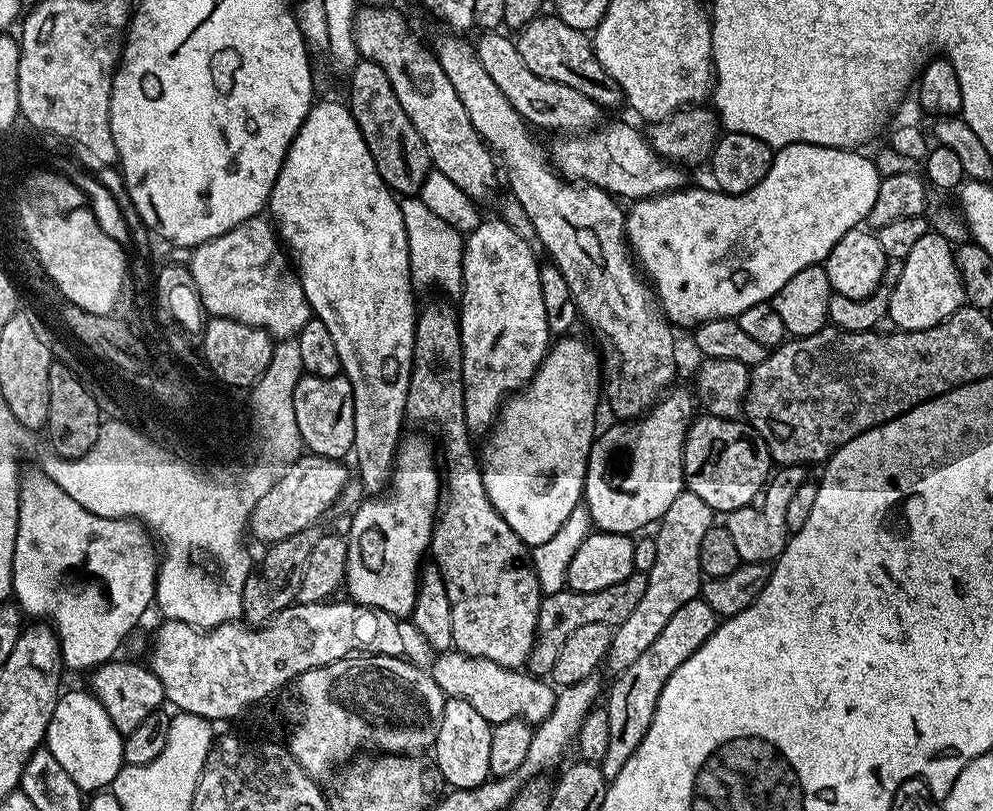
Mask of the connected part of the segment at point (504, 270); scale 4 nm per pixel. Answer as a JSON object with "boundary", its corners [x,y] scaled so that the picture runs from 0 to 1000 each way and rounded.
{"boundary":[[[506,269],[499,271],[488,270],[479,280],[476,286],[470,287],[467,298],[467,353],[462,361],[461,369],[461,393],[463,396],[463,420],[465,422],[465,466],[467,467],[467,519],[471,523],[472,534],[490,534],[496,527],[497,519],[503,514],[508,494],[513,488],[532,477],[532,472],[538,466],[538,461],[544,455],[544,448],[548,445],[548,438],[552,435],[554,428],[554,411],[550,402],[550,382],[546,377],[546,353],[544,351],[544,326],[541,312],[526,298],[523,289],[518,289],[518,284]]]}

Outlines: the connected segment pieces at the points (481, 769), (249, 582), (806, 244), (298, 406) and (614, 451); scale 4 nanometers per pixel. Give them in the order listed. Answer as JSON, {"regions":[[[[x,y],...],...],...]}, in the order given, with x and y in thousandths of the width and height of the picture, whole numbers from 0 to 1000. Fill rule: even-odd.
{"regions":[[[[460,858],[448,862],[445,890],[441,895],[441,905],[437,919],[437,928],[439,927],[437,946],[444,963],[452,973],[480,972],[493,961],[495,957],[493,949],[493,910],[495,909],[495,900],[496,894],[491,893],[489,885],[485,885],[485,880],[481,880],[481,875],[477,875],[477,871],[473,871],[473,866],[469,866]]],[[[315,649],[291,662],[275,670],[270,682],[260,691],[260,704],[248,713],[248,723],[244,727],[245,763],[251,771],[261,772],[275,764],[284,752],[299,744],[300,723],[304,723],[304,703],[308,703],[308,688],[312,688],[312,678],[322,666],[323,652]]],[[[797,178],[784,184],[778,191],[777,203],[771,219],[767,219],[767,224],[763,224],[763,229],[759,229],[759,234],[755,234],[751,239],[736,242],[730,237],[718,234],[716,231],[713,233],[690,229],[681,237],[672,237],[666,242],[652,242],[650,247],[639,248],[630,261],[632,305],[641,327],[647,332],[648,339],[655,346],[665,382],[673,398],[682,406],[694,404],[697,407],[711,398],[712,395],[744,392],[751,382],[755,382],[755,377],[774,374],[777,365],[783,363],[783,358],[788,358],[788,353],[792,353],[792,348],[796,348],[796,343],[800,343],[800,338],[804,338],[804,333],[812,333],[812,328],[817,326],[829,326],[833,321],[836,308],[840,308],[840,303],[848,293],[848,289],[852,289],[857,281],[867,280],[873,273],[876,259],[886,238],[888,221],[886,208],[883,207],[881,196],[874,194],[873,197],[868,189],[869,186],[866,185],[833,182],[823,178]]],[[[345,461],[336,466],[303,464],[296,476],[296,515],[311,559],[339,568],[351,561],[356,545],[356,481],[350,465]]],[[[684,476],[678,477],[676,480],[676,482],[674,482],[672,485],[672,487],[670,487],[668,491],[662,493],[661,499],[649,513],[645,514],[644,518],[633,518],[631,520],[620,520],[617,522],[617,528],[612,528],[607,531],[605,531],[603,534],[603,536],[601,536],[600,541],[597,543],[596,545],[596,554],[594,555],[594,560],[592,561],[592,578],[590,580],[590,589],[588,591],[588,615],[587,615],[587,620],[590,623],[592,631],[593,631],[593,636],[596,640],[596,645],[597,647],[599,647],[599,650],[601,652],[603,652],[603,655],[606,656],[621,656],[622,658],[626,658],[627,661],[631,661],[633,658],[640,658],[644,657],[646,654],[649,652],[645,652],[644,651],[649,651],[652,649],[652,646],[657,646],[660,647],[663,642],[666,641],[666,639],[671,634],[671,629],[675,629],[675,623],[677,623],[677,620],[679,620],[679,614],[683,614],[683,609],[685,607],[690,605],[691,598],[689,594],[689,546],[691,545],[691,535],[693,534],[693,527],[697,524],[698,517],[699,517],[699,507],[697,508],[697,498],[698,498],[698,503],[699,503],[699,488],[698,485],[696,482],[693,483],[691,480],[689,478],[684,478]]]]}

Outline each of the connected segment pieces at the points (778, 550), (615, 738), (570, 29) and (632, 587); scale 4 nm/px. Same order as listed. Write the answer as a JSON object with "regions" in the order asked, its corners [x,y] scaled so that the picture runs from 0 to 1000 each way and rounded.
{"regions":[[[[791,572],[784,581],[776,588],[775,596],[770,600],[767,615],[764,618],[765,626],[754,624],[732,633],[733,657],[735,663],[739,663],[739,673],[743,677],[745,689],[750,695],[779,693],[789,683],[796,665],[792,649],[792,628],[795,624],[796,614],[804,605],[804,599],[812,596],[812,587],[810,587],[812,577],[809,572]]],[[[708,737],[691,742],[691,747],[687,747],[687,752],[683,752],[683,757],[675,762],[675,767],[671,767],[667,782],[663,782],[659,792],[655,792],[655,801],[650,801],[633,824],[617,837],[620,840],[617,841],[616,850],[613,853],[611,850],[610,853],[614,912],[610,932],[603,942],[606,954],[612,963],[615,964],[622,949],[626,949],[626,945],[636,933],[638,925],[642,925],[651,900],[655,900],[661,867],[675,831],[683,826],[683,821],[687,821],[687,816],[695,811],[695,806],[702,804],[720,782],[722,773],[721,755],[715,752],[715,747],[711,747]]],[[[545,17],[528,35],[523,36],[519,46],[522,67],[526,67],[526,76],[542,91],[542,96],[550,96],[562,101],[566,106],[574,106],[574,111],[582,111],[582,116],[590,116],[605,134],[612,136],[619,128],[629,127],[626,111],[614,91],[602,76],[600,63],[596,59],[595,48],[586,37],[578,37],[578,32],[570,32],[558,17]]],[[[637,704],[634,713],[607,727],[580,730],[567,725],[560,731],[549,734],[544,741],[539,794],[532,809],[531,827],[545,836],[555,832],[567,793],[585,772],[601,768],[619,774],[630,767],[635,755],[647,742],[647,736],[651,732],[652,716],[650,707]]]]}

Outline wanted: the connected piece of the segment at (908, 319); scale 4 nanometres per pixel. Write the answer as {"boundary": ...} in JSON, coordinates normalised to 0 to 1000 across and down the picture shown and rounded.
{"boundary":[[[936,284],[917,305],[916,313],[912,314],[909,322],[904,353],[900,353],[900,363],[896,363],[893,388],[895,396],[902,398],[899,401],[903,406],[912,409],[933,407],[972,379],[971,354],[963,327],[963,312],[952,291],[942,284]]]}

